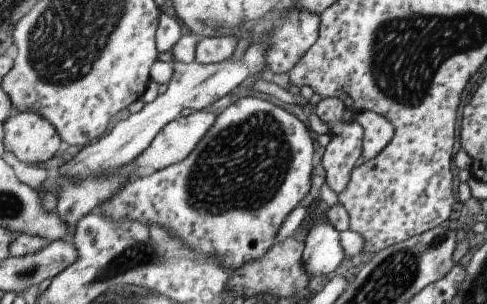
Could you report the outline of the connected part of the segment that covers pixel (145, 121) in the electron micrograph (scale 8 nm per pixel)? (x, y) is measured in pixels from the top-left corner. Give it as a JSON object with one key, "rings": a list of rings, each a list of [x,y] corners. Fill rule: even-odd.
{"rings":[[[259,43],[256,46],[249,44],[242,60],[228,58],[225,61],[207,65],[196,61],[184,64],[174,60],[171,53],[157,53],[157,60],[168,62],[172,67],[172,75],[166,83],[166,90],[151,102],[144,103],[138,112],[130,113],[126,119],[116,122],[111,130],[83,146],[74,157],[64,161],[63,165],[57,168],[57,172],[78,181],[81,177],[95,173],[108,173],[128,164],[129,161],[132,162],[133,157],[138,156],[150,144],[165,124],[178,117],[180,110],[200,111],[218,98],[222,98],[248,76],[259,73],[262,68],[267,70],[263,57],[264,51],[265,43]]]}

